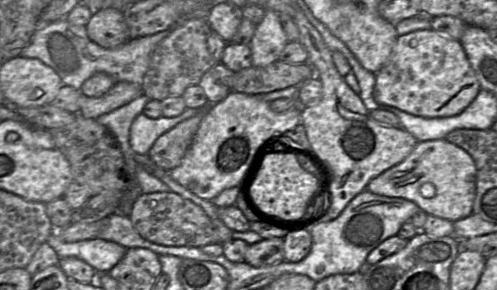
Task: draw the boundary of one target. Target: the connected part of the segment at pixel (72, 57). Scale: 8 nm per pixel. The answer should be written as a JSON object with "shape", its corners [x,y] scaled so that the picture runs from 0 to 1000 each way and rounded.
{"shape":[[[125,62],[80,90],[70,107],[58,155],[44,172],[38,193],[82,207],[115,248],[129,293],[155,310],[161,310],[167,286],[195,248],[219,255],[229,283],[256,279],[284,293],[312,162],[344,103],[346,97],[308,121],[264,134],[235,166],[215,169],[179,134],[171,90],[147,86],[133,62]]]}

